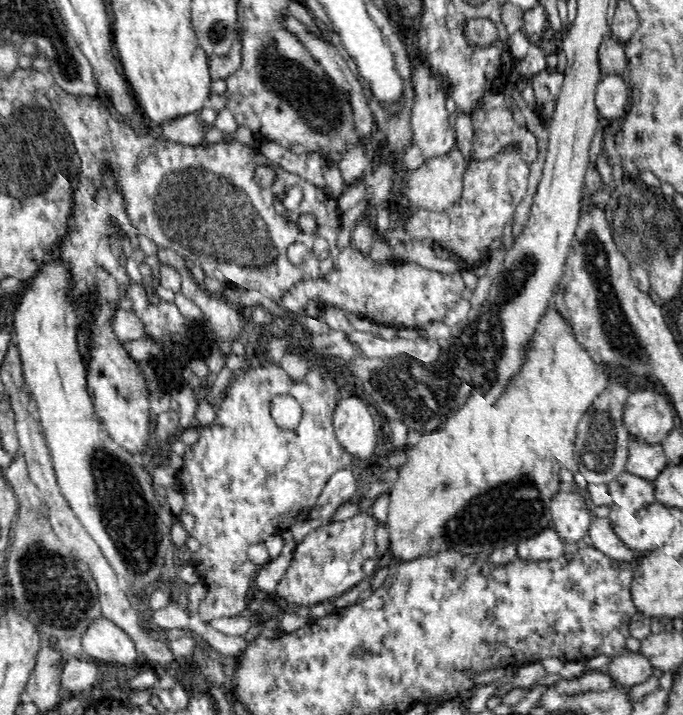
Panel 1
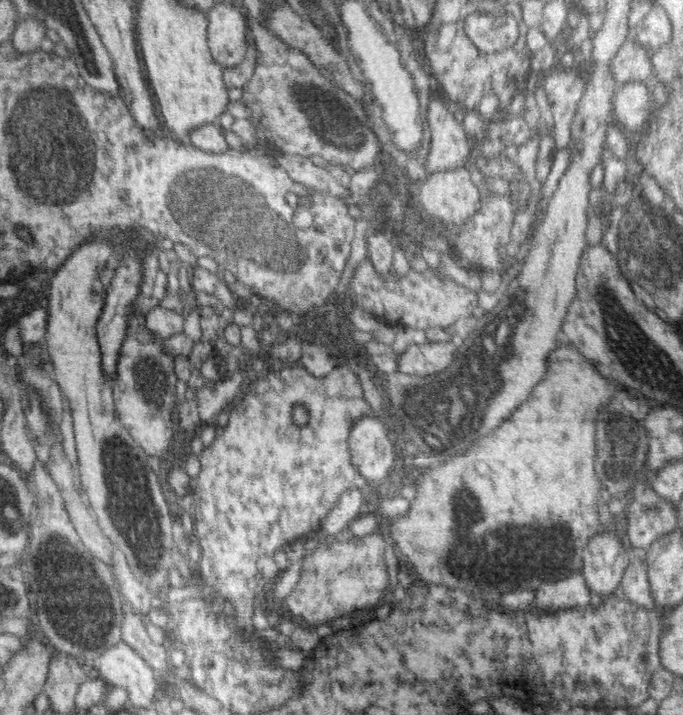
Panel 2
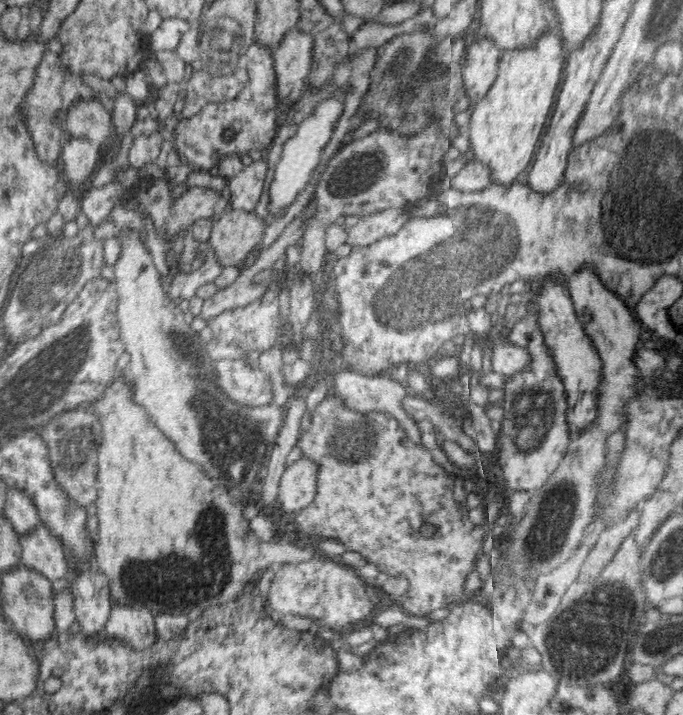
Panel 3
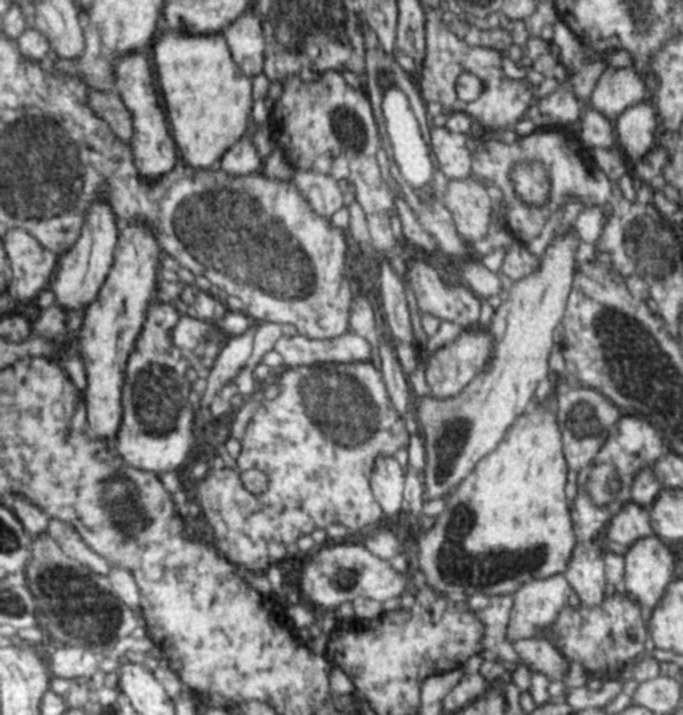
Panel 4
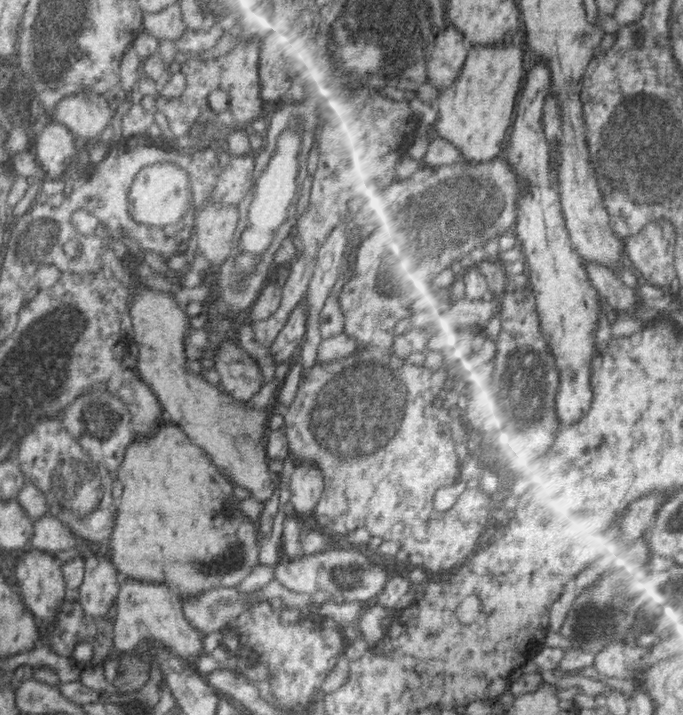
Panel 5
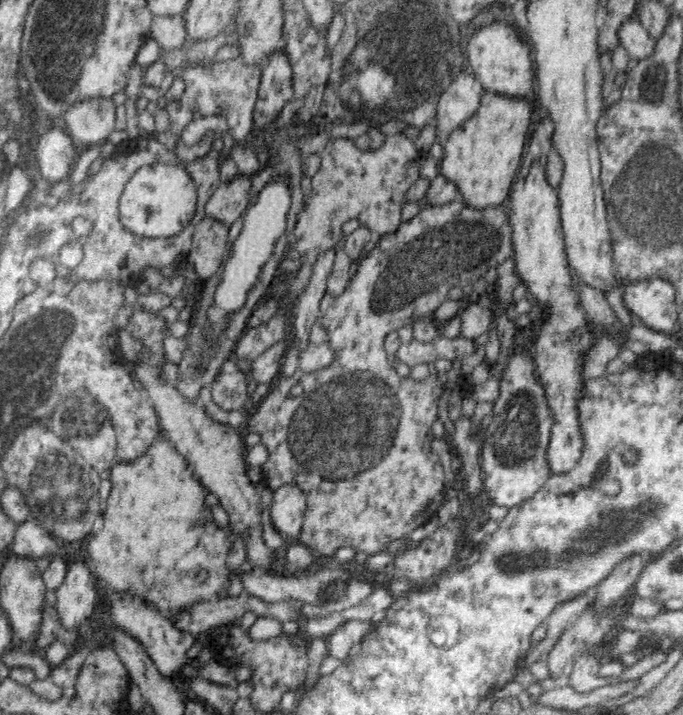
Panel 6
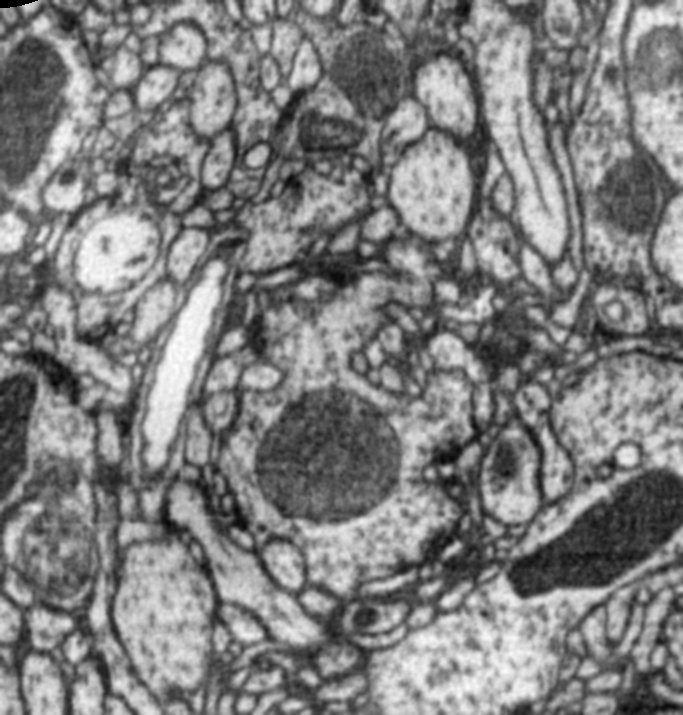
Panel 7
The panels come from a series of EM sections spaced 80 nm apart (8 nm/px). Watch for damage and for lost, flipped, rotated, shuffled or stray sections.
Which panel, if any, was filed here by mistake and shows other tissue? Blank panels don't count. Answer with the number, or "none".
none

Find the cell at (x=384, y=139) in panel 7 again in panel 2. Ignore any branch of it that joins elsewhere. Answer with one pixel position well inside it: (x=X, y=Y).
(x=227, y=28)

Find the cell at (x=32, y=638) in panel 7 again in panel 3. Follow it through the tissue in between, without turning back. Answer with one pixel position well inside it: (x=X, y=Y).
(x=43, y=551)

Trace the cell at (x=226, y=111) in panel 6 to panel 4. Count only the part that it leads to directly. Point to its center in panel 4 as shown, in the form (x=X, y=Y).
(x=503, y=100)

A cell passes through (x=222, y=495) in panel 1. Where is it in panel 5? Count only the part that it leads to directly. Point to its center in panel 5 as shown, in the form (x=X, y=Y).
(x=370, y=424)

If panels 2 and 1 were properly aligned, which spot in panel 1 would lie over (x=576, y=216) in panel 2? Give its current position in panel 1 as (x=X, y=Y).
(x=567, y=199)

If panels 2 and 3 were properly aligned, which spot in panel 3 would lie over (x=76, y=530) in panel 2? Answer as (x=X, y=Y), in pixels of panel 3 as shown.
(x=596, y=573)

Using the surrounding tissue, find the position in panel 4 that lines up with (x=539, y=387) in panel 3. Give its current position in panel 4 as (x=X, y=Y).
(x=146, y=366)

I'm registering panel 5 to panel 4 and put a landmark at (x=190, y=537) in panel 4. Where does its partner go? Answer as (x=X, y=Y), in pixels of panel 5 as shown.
(x=500, y=546)

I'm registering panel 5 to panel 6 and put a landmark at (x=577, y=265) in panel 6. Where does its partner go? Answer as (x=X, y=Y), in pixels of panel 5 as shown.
(x=573, y=224)

